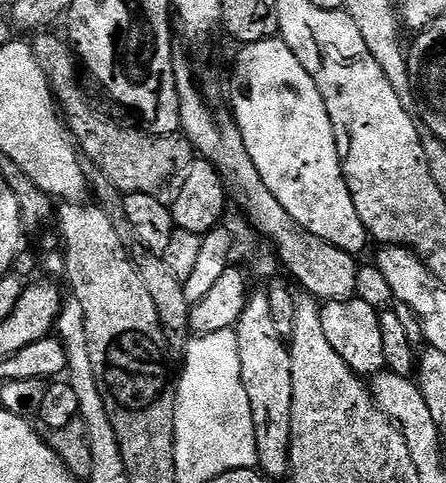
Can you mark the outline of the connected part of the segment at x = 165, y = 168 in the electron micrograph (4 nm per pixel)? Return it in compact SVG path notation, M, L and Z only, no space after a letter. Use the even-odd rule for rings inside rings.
M39 33L34 36L33 46L35 59L47 75L51 93L70 138L77 144L78 150L84 151L109 177L113 185L124 195L146 193L149 197L157 197L157 201L171 204L177 201L185 181L189 177L189 169L193 169L197 152L186 135L153 135L146 129L134 131L131 127L118 127L107 119L98 119L95 111L83 100L83 91L75 80L77 59L66 38L58 39L51 33Z

